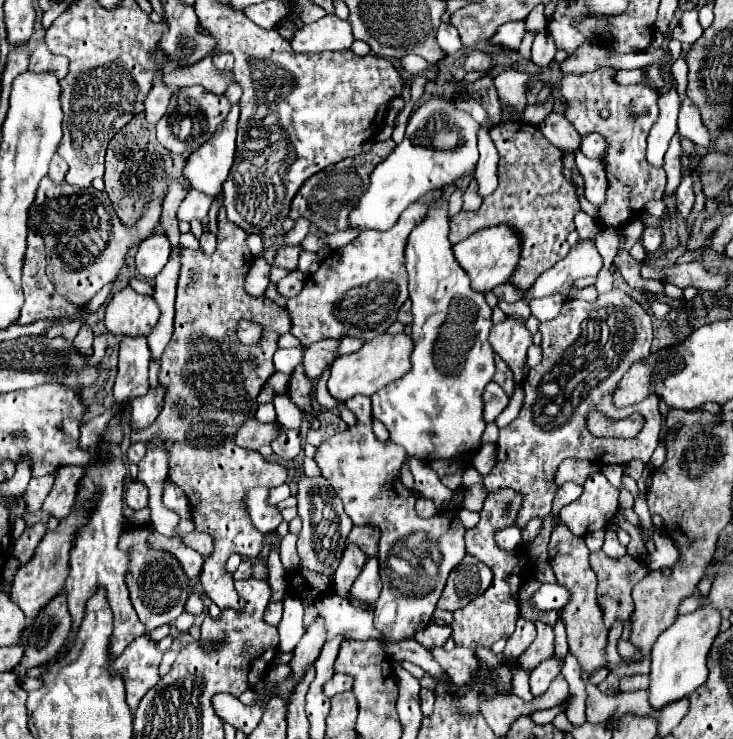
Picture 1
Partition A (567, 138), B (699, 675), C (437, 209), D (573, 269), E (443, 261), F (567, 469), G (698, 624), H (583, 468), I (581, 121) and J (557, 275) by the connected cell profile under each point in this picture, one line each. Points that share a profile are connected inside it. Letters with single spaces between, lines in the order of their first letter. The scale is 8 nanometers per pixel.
A
B G
C E
D J
F H
I

